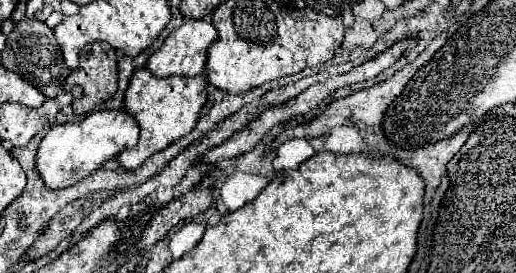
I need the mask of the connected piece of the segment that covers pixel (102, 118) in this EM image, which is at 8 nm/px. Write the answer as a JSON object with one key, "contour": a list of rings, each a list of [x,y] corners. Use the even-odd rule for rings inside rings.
{"contour":[[[102,110],[90,112],[80,122],[68,122],[52,126],[42,138],[36,152],[36,168],[48,188],[68,188],[102,168],[102,164],[110,158],[116,158],[122,150],[134,148],[138,144],[138,124],[124,110]]]}

